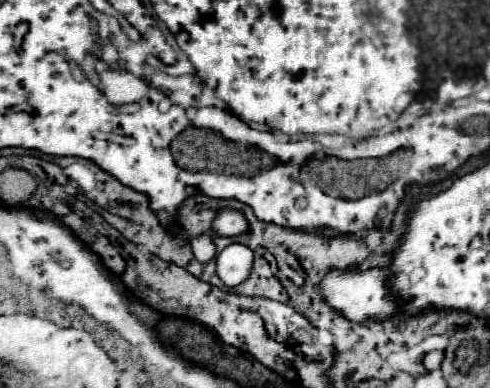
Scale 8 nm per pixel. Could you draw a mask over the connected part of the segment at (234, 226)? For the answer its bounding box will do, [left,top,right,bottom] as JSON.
[212,209,248,237]

